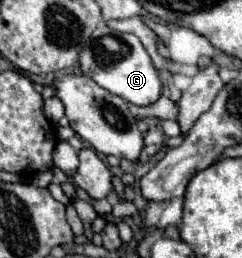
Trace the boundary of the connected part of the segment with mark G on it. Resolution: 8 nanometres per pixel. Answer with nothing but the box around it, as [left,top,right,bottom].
[80,32,162,106]

